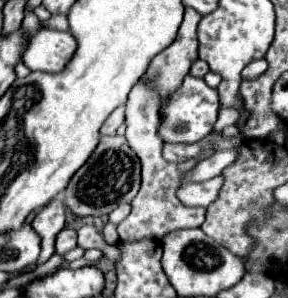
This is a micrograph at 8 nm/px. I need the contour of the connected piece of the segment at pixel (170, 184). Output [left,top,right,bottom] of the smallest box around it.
[118,80,212,242]

